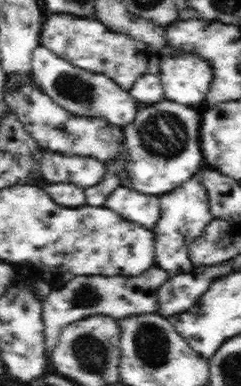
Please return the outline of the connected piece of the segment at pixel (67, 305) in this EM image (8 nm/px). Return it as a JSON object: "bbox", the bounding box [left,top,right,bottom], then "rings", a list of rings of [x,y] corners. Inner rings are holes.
{"bbox":[41,265,170,362],"rings":[[[157,265],[152,266],[145,272],[138,276],[130,277],[110,277],[102,278],[102,276],[90,276],[86,278],[84,275],[73,276],[70,282],[62,285],[62,288],[54,288],[51,293],[41,301],[41,317],[43,320],[43,329],[45,332],[45,349],[47,360],[50,362],[52,352],[59,342],[60,331],[68,326],[71,322],[77,321],[81,318],[86,318],[91,314],[114,315],[117,319],[132,317],[133,315],[141,315],[155,312],[155,288],[160,286],[164,281],[170,278],[170,274],[160,270]]]}

